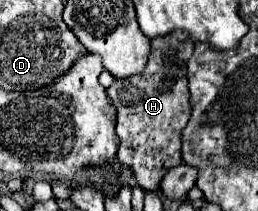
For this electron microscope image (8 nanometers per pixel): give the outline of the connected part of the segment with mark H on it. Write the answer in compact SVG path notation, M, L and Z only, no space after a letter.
M175 31L161 39L153 39L149 63L141 71L141 75L137 73L129 79L115 81L107 89L107 95L117 109L117 137L121 139L121 147L117 153L119 163L133 173L137 185L143 187L145 191L157 191L163 175L171 167L177 167L181 163L181 131L191 115L189 89L187 89L187 59L191 57L191 53L193 53L193 43L189 43L189 37L181 31Z

